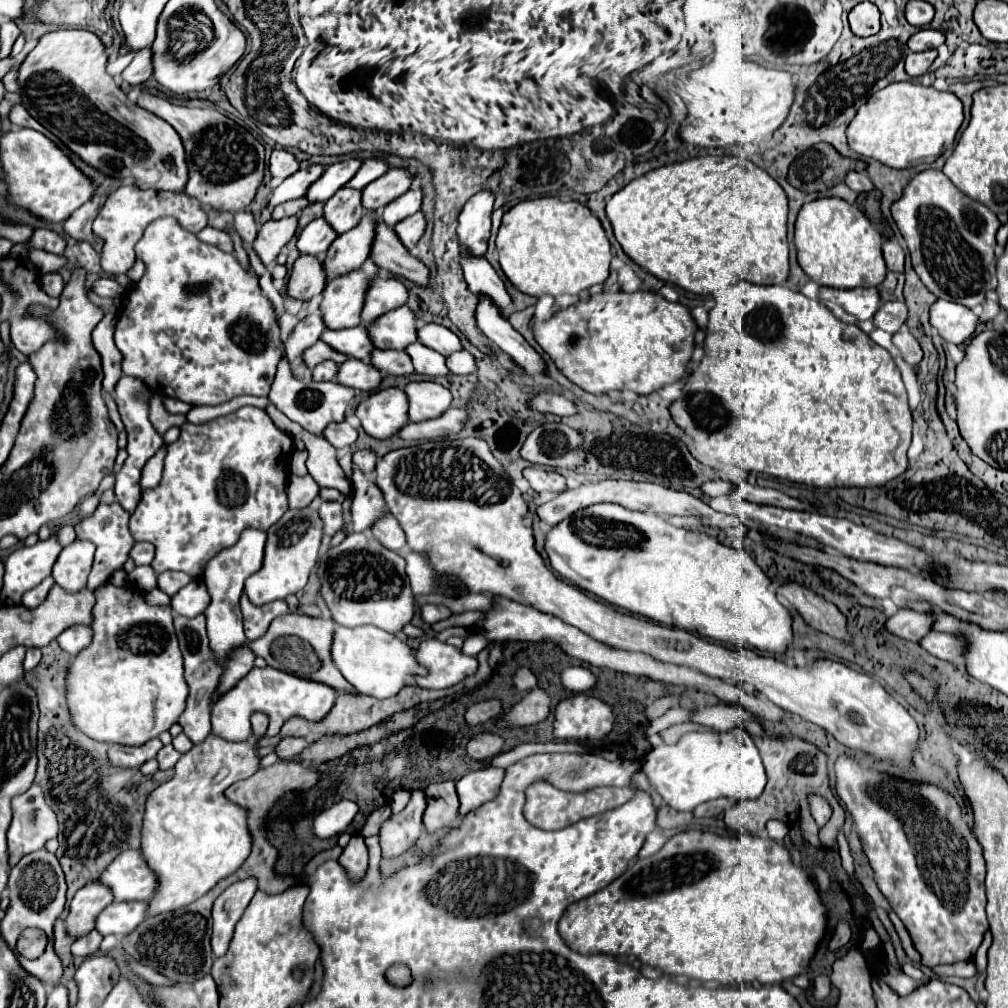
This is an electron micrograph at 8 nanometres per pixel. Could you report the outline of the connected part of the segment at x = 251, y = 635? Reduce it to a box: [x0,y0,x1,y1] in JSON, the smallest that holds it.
[241,593,291,641]

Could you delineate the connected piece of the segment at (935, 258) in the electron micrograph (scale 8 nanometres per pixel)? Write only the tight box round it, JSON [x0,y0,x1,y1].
[891,169,1001,309]

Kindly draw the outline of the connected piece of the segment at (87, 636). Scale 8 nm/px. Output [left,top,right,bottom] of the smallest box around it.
[57,625,91,655]

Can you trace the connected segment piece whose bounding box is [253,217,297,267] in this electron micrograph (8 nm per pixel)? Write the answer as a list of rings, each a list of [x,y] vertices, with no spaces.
[[[285,217],[279,221],[271,219],[259,229],[253,249],[259,255],[259,259],[263,261],[263,265],[271,267],[271,263],[275,261],[275,257],[279,255],[283,245],[287,245],[289,239],[293,237],[295,229],[297,229],[297,217]]]

